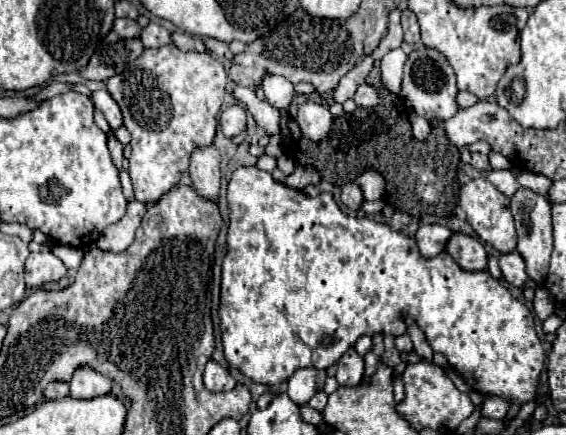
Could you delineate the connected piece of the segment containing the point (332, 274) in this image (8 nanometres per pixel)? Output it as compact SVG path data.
M257 166L251 168L237 168L229 180L227 186L227 206L229 206L229 232L227 232L227 254L223 260L223 280L221 280L221 302L219 302L219 320L221 320L221 338L223 338L223 350L225 350L225 360L231 368L241 370L247 378L251 378L253 382L259 384L267 384L267 386L277 386L281 382L287 382L295 370L299 368L317 368L317 370L325 370L327 366L337 364L337 360L357 342L359 336L363 334L393 334L393 336L401 336L407 332L405 328L405 320L413 320L421 326L421 330L427 336L429 346L433 348L433 352L441 352L445 354L445 358L449 360L451 366L455 366L455 370L463 376L463 380L479 394L495 394L501 396L505 400L515 400L519 404L529 402L535 398L537 394L537 384L539 384L539 374L545 366L545 350L541 346L541 340L537 338L535 332L535 322L533 322L533 314L529 312L529 308L515 300L509 290L495 280L489 272L481 270L481 272L465 272L459 268L459 264L447 254L441 252L435 258L423 258L417 250L417 242L413 238L403 236L401 232L391 230L387 224L381 224L373 218L367 216L347 216L339 210L333 194L329 192L321 192L317 196L307 196L301 190L289 188L277 180L273 180L273 176L269 172L259 170Z

